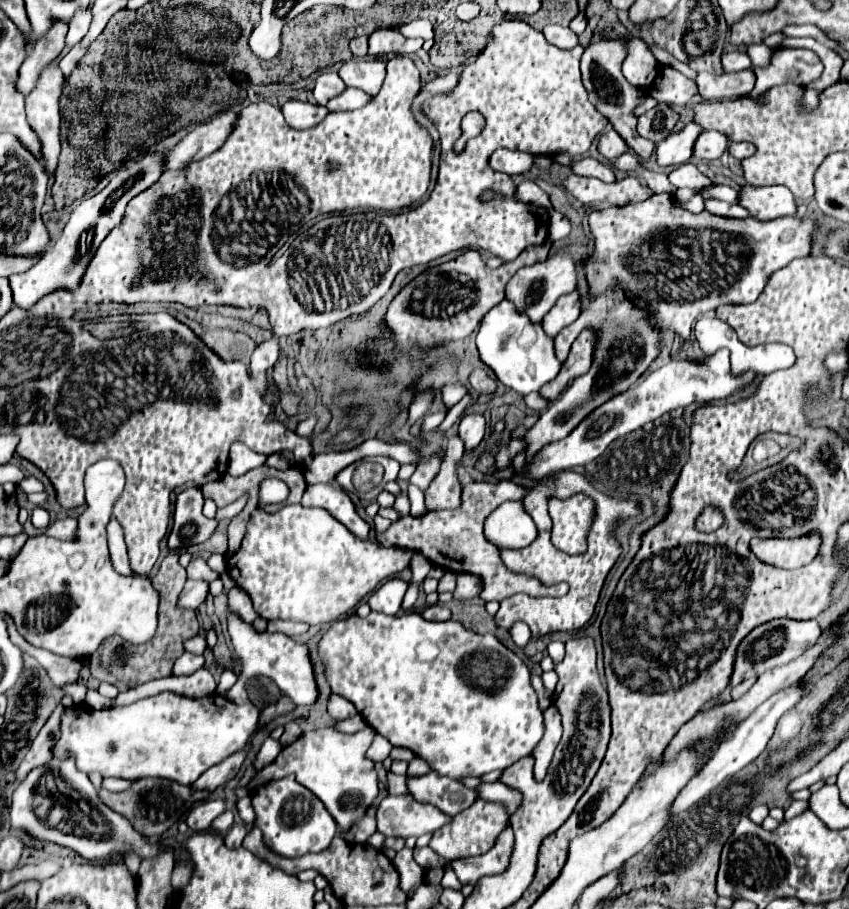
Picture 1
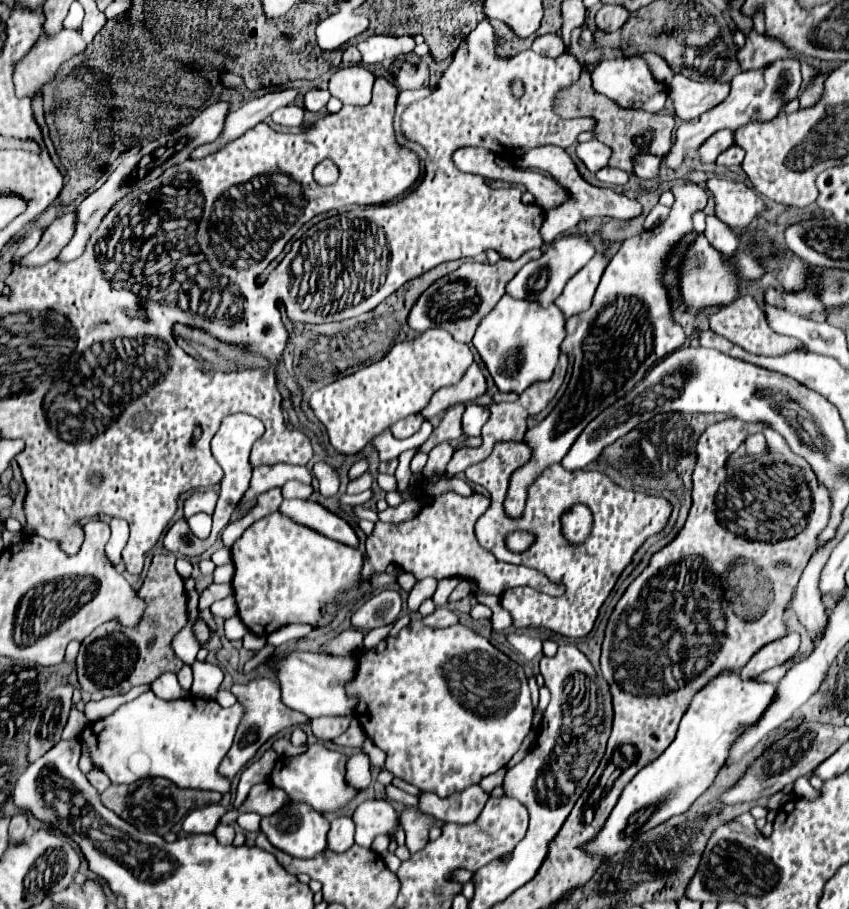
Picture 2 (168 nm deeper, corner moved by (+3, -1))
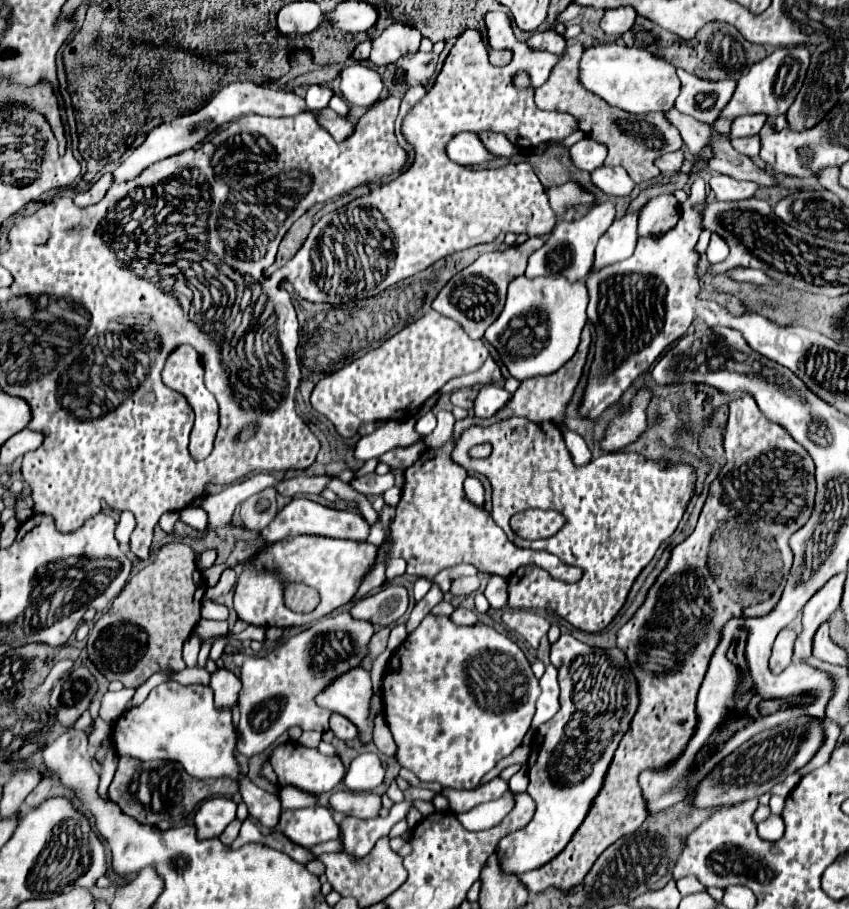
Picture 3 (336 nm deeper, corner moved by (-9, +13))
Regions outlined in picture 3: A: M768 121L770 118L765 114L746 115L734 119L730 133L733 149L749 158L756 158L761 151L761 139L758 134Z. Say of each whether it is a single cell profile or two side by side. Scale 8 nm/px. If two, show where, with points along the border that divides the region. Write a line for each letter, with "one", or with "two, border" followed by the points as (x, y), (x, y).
A: two, border (757, 135), (732, 137), (730, 139)

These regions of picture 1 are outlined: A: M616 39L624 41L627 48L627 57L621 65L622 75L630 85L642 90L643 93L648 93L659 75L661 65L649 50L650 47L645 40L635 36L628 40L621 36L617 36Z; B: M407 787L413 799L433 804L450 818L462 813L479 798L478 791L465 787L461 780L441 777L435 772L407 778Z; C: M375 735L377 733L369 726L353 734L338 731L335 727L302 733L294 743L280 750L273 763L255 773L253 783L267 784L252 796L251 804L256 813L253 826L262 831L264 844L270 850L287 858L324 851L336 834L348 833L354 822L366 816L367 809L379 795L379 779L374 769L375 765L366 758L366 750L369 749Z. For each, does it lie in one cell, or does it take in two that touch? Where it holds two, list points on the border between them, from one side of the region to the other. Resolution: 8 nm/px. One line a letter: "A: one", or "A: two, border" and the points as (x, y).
A: one
B: one
C: two, border (267, 782), (273, 779), (284, 778), (291, 774), (320, 801), (340, 832)

